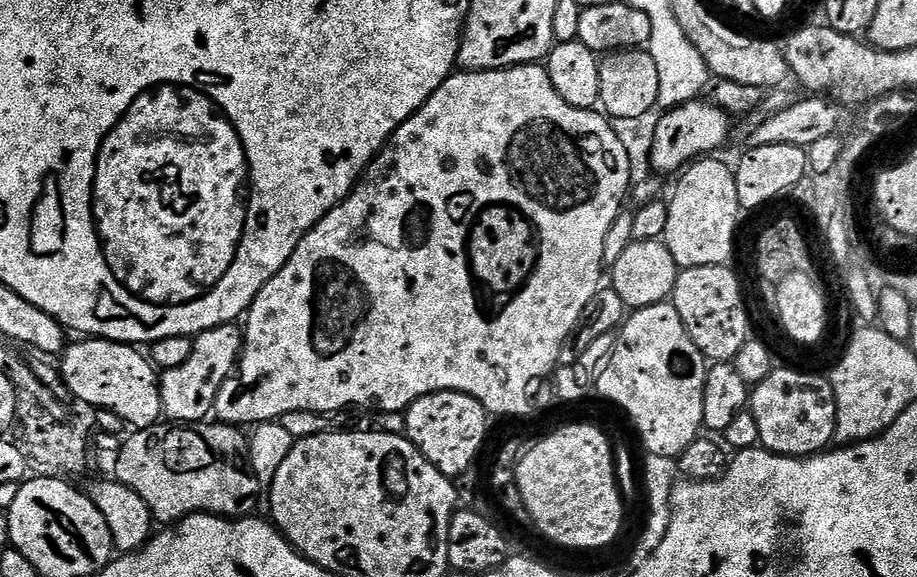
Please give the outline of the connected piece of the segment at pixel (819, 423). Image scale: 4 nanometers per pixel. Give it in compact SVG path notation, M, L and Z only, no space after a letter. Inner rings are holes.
M773 367L763 382L751 389L750 411L758 422L759 447L779 456L815 456L825 451L836 435L836 399L832 381L827 375L815 376L812 372L799 372L796 368Z

